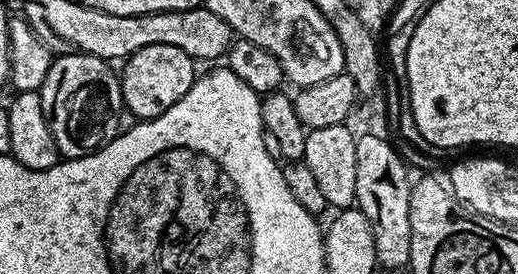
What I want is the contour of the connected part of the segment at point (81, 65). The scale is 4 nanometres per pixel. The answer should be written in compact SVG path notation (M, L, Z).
M64 53L51 60L40 92L48 127L63 158L95 153L118 136L117 120L124 112L122 82L110 69L111 62L87 53Z

